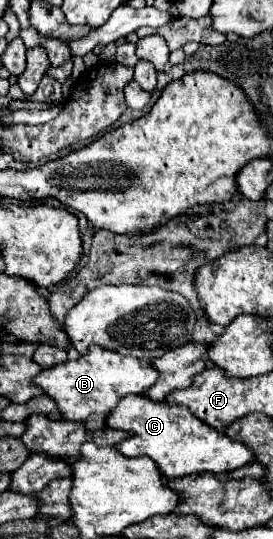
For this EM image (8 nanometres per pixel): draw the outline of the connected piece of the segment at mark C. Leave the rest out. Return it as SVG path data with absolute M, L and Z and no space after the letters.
M125 396L119 406L107 416L107 426L127 430L133 436L117 444L125 456L149 456L167 478L179 478L199 472L233 472L253 462L253 450L239 440L227 440L225 432L209 428L197 420L181 404L165 404L165 400L149 400L147 396Z

